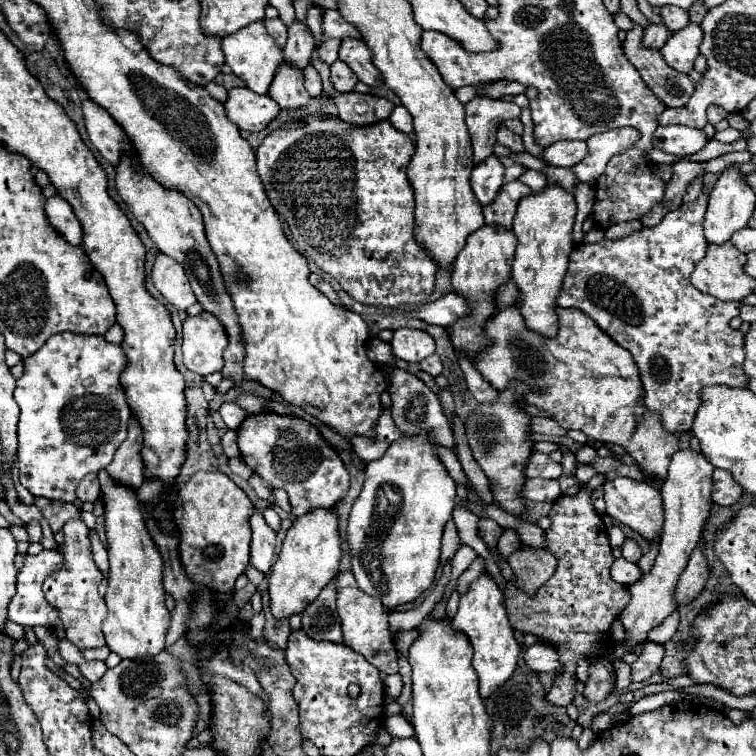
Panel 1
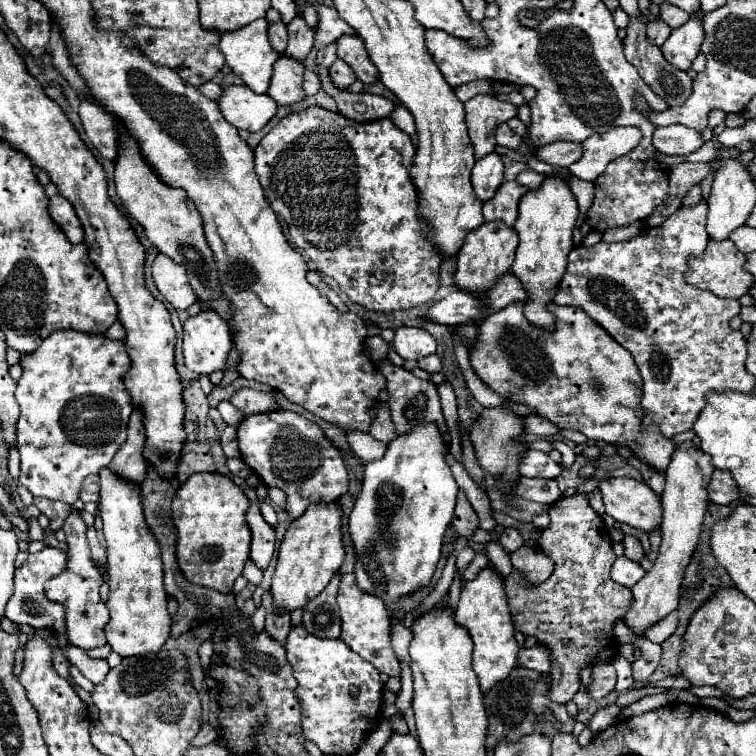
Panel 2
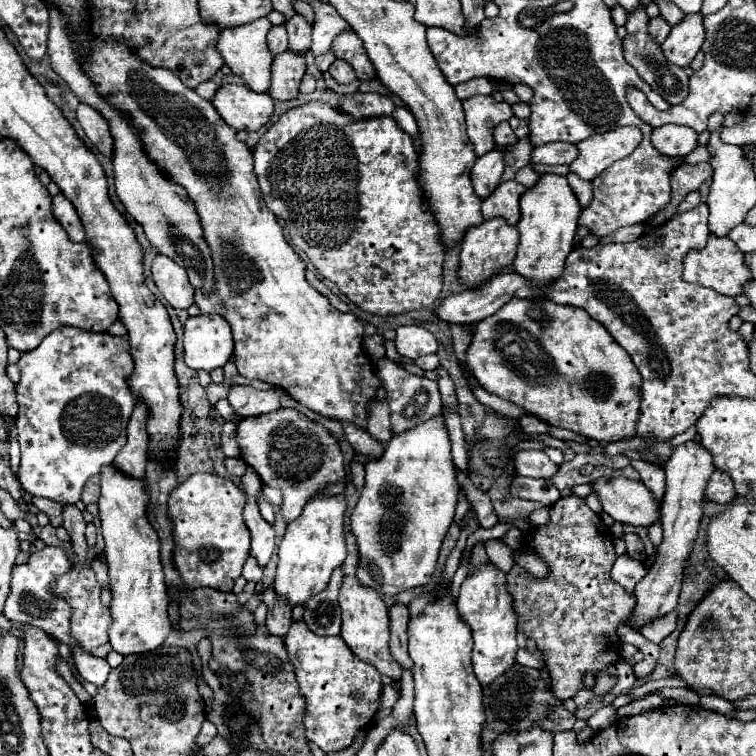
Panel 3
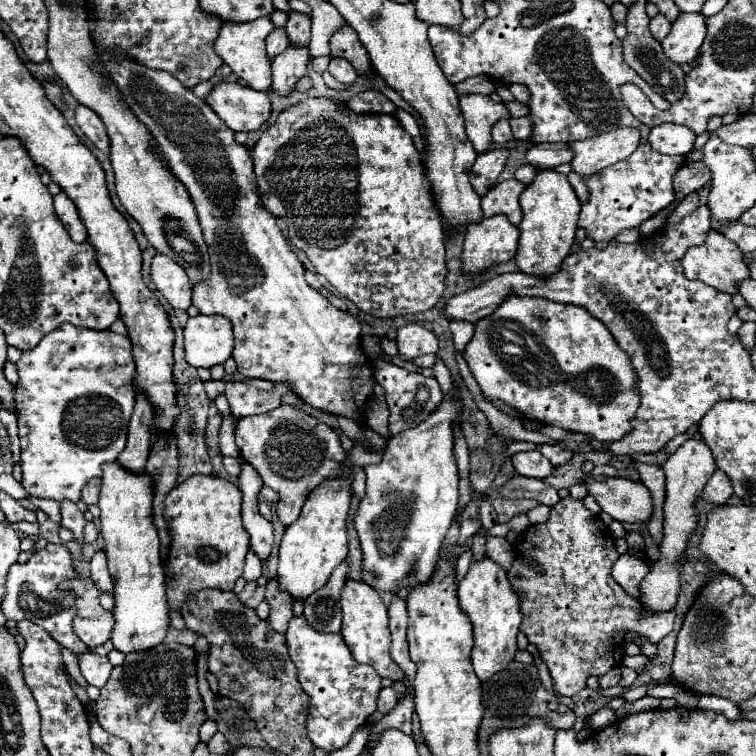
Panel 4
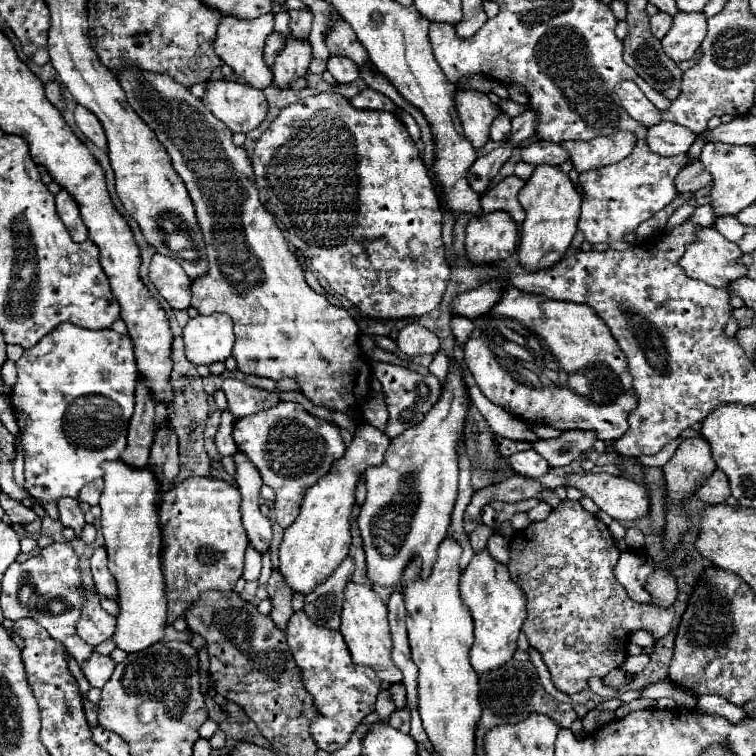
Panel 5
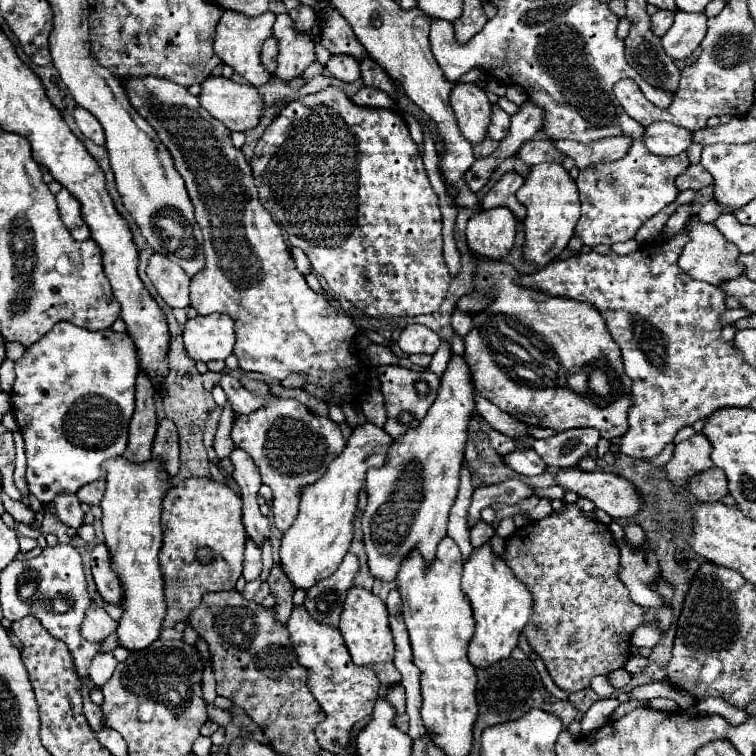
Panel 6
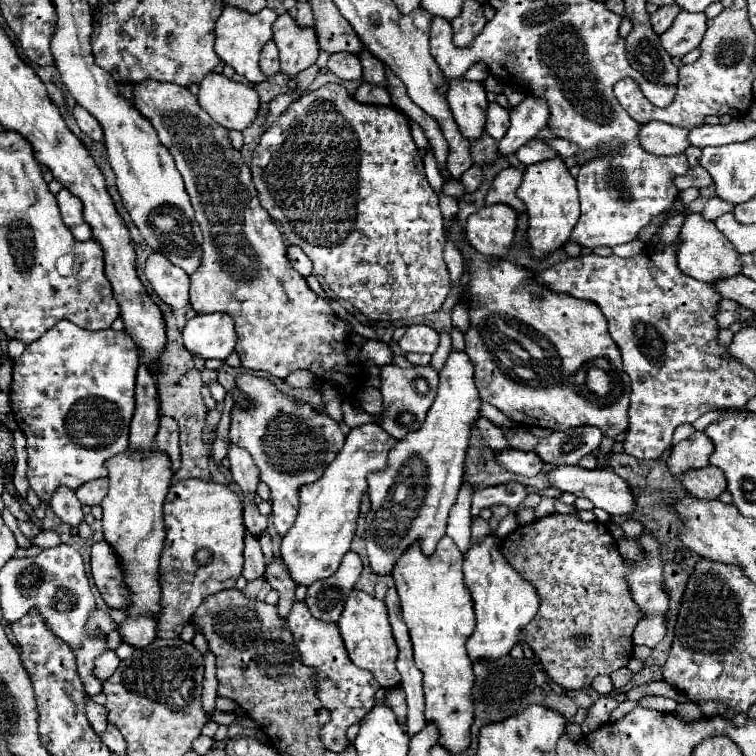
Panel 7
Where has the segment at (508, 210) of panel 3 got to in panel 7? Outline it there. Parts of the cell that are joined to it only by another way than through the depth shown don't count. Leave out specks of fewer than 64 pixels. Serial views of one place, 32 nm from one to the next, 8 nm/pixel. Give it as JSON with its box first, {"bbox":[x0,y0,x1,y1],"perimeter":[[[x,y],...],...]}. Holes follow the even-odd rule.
{"bbox":[486,166,524,212],"perimeter":[[[508,166],[502,168],[494,180],[492,186],[486,194],[486,204],[494,204],[494,202],[502,202],[502,204],[510,204],[514,210],[522,212],[524,210],[524,202],[520,198],[516,198],[516,188],[520,186],[522,180],[522,170],[516,166]]]}

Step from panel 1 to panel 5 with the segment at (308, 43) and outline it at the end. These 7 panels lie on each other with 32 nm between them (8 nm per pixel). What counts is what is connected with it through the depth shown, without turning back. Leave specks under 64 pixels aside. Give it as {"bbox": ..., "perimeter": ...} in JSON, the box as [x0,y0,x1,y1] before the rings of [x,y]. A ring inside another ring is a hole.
{"bbox":[288,8,312,38],"perimeter":[[[302,8],[302,10],[288,10],[288,14],[290,14],[290,30],[294,32],[292,36],[308,38],[308,32],[312,28],[312,12],[308,8]]]}

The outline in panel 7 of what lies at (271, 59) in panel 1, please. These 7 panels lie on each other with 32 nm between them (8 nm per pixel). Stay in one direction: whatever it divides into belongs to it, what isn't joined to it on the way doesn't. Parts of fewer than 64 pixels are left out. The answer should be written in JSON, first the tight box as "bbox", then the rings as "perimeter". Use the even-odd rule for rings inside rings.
{"bbox":[216,6,278,84],"perimeter":[[[226,6],[220,14],[220,18],[216,20],[216,54],[236,70],[236,74],[244,76],[250,84],[258,84],[264,82],[264,76],[260,76],[260,68],[258,68],[258,60],[260,60],[260,52],[264,48],[266,42],[272,40],[272,24],[278,18],[278,14],[272,8],[262,8],[258,14],[250,14],[242,8],[236,6]]]}

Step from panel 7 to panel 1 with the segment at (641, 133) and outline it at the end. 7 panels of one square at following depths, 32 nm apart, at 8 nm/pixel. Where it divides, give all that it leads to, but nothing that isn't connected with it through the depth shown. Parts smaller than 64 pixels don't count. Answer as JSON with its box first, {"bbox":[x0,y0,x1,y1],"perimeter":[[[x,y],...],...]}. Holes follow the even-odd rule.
{"bbox":[652,126,706,156],"perimeter":[[[658,126],[652,142],[654,148],[676,156],[694,154],[706,144],[704,132],[690,126]]]}

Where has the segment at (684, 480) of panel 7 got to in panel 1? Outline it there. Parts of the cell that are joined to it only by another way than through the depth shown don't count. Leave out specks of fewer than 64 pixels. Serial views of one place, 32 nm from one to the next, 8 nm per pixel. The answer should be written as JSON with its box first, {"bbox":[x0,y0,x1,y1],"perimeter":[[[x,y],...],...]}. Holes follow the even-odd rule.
{"bbox":[712,470,740,506],"perimeter":[[[714,470],[714,488],[712,488],[712,502],[720,506],[732,506],[740,500],[740,484],[732,480],[730,472],[724,470]]]}

